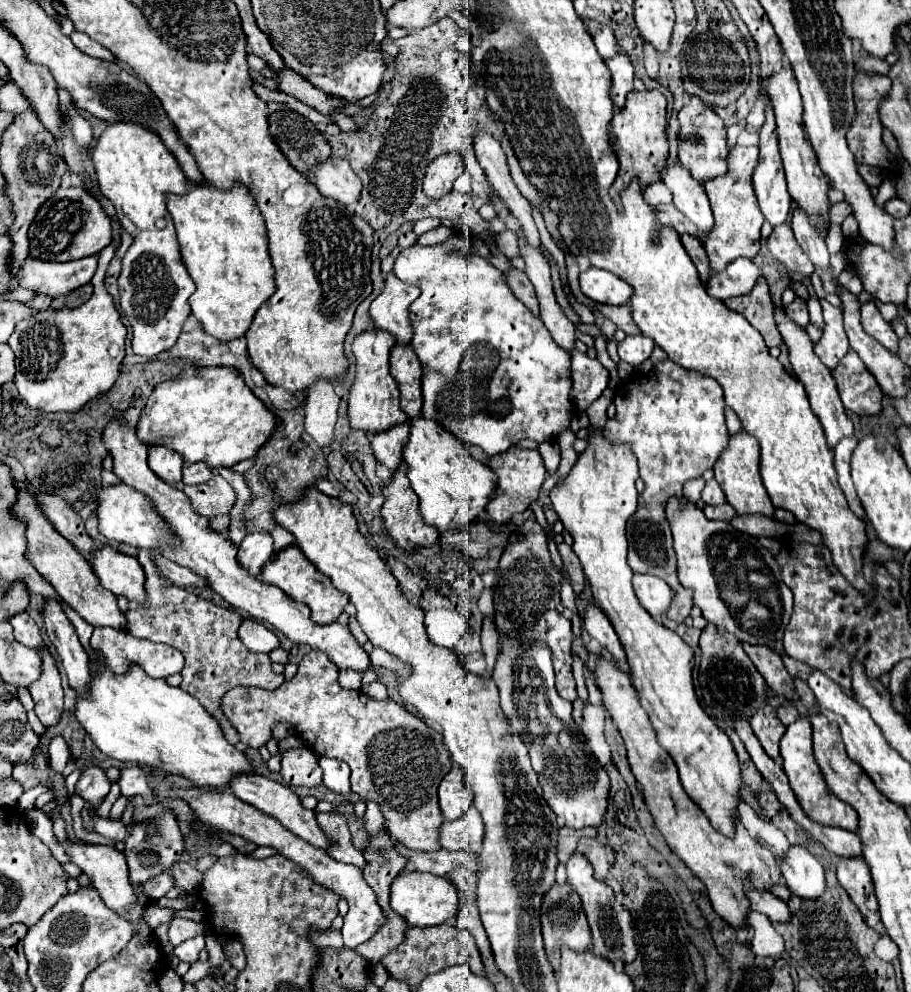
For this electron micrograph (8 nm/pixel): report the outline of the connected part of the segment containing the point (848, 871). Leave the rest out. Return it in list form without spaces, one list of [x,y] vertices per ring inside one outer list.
[[[862,856],[856,858],[836,858],[836,876],[840,886],[848,892],[854,904],[866,914],[866,922],[870,928],[884,932],[878,914],[878,900],[874,896],[874,886],[870,882],[870,870],[866,870],[866,860]]]

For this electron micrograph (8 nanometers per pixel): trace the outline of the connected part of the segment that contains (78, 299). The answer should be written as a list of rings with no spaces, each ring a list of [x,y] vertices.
[[[86,284],[66,296],[60,296],[60,298],[54,298],[52,300],[52,308],[78,308],[86,302],[86,298],[92,296],[92,284]]]

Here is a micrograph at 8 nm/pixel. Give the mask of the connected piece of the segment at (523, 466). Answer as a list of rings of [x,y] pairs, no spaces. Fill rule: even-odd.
[[[470,446],[468,448],[470,454],[478,460],[482,460],[484,464],[488,464],[496,476],[498,476],[498,486],[496,486],[496,492],[494,492],[494,498],[488,502],[486,506],[486,514],[488,518],[496,524],[496,526],[504,526],[508,524],[514,514],[520,514],[524,512],[536,498],[538,498],[538,492],[540,492],[540,486],[544,484],[546,480],[546,468],[542,464],[542,458],[538,454],[538,450],[522,450],[522,448],[510,448],[502,454],[496,454],[496,456],[486,456],[484,450],[476,448],[476,446]]]

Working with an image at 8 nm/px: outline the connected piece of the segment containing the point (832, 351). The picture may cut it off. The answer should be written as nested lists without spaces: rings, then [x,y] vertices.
[[[820,298],[820,304],[824,310],[826,326],[824,326],[822,340],[814,346],[814,354],[824,362],[826,368],[834,370],[850,346],[844,332],[844,324],[842,324],[842,312],[824,298]]]

